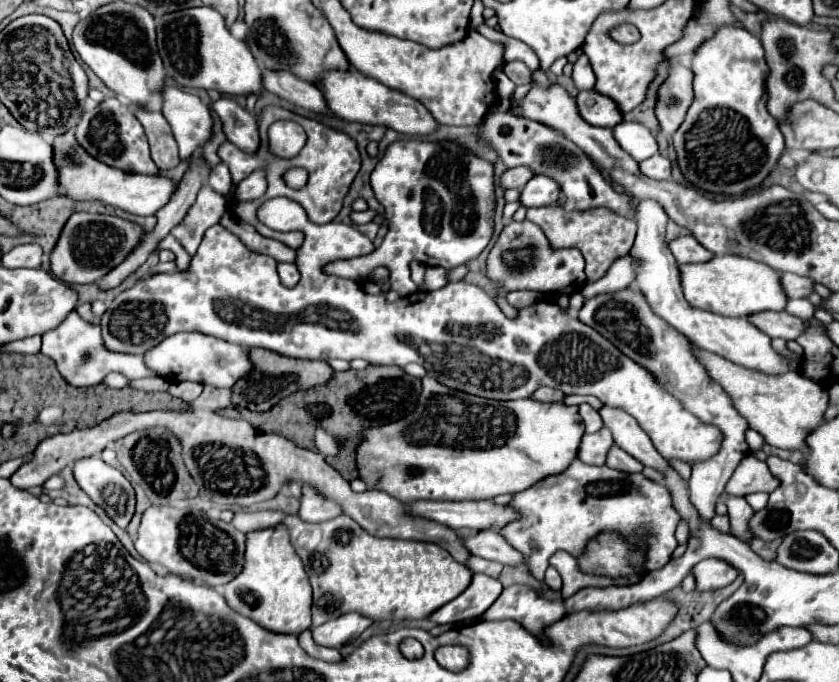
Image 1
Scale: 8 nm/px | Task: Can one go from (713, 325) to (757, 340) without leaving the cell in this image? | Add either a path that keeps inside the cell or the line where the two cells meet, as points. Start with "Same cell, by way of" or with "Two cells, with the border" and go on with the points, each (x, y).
Same cell, by way of (726, 344)

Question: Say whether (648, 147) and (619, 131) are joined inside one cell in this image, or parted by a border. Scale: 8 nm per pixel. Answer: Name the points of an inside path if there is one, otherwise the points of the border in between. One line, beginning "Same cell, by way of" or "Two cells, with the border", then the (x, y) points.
Same cell, by way of (634, 141)

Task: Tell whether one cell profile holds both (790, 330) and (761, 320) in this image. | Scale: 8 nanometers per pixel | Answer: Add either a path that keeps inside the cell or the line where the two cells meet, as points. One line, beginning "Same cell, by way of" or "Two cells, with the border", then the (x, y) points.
Same cell, by way of (776, 329)

